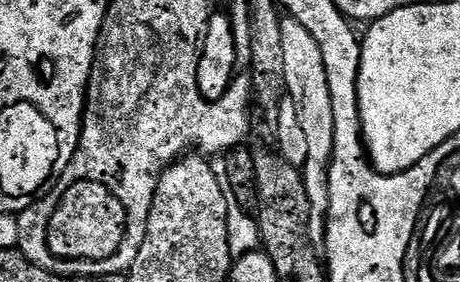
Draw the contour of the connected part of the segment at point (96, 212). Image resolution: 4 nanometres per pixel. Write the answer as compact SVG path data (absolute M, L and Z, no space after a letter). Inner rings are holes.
M80 181L61 198L48 224L47 246L51 257L73 262L100 262L118 250L125 234L125 208L105 185Z

